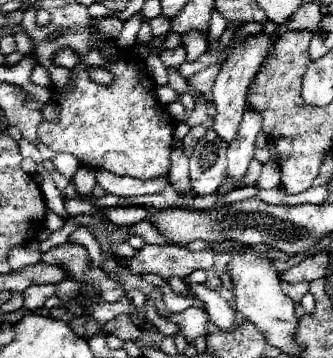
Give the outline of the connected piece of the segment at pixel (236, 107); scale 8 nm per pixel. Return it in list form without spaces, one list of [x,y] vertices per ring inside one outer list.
[[[254,34],[254,36],[246,36],[244,42],[236,44],[232,48],[232,52],[228,54],[228,58],[222,62],[222,68],[214,80],[214,86],[212,86],[212,102],[216,104],[216,116],[214,116],[214,130],[216,134],[226,142],[230,144],[236,134],[238,134],[238,128],[240,128],[240,120],[242,120],[242,114],[246,110],[246,92],[248,92],[248,86],[250,82],[254,80],[262,60],[264,60],[264,54],[268,52],[268,46],[272,42],[272,36],[270,34]]]

